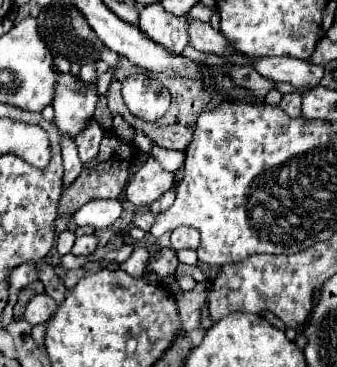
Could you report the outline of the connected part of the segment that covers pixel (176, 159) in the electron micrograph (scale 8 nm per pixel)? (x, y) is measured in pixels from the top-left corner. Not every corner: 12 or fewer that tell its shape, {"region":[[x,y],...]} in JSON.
{"region":[[153,145],[157,155],[167,171],[175,173],[185,161],[185,153],[161,151]]}

